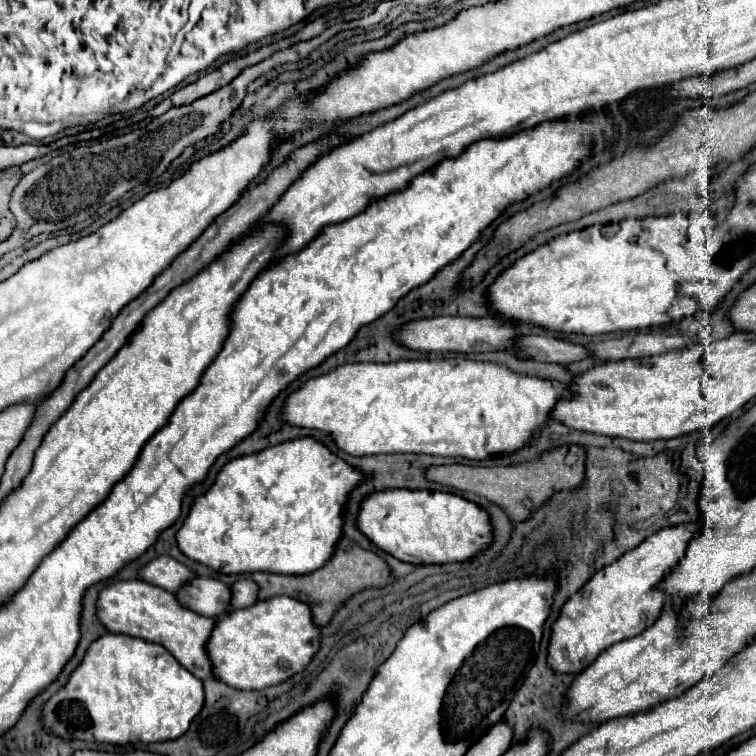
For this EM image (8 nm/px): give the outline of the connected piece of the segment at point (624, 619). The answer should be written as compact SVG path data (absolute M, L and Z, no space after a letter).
M694 522L694 524L682 524L682 528L666 528L662 532L648 536L640 546L626 552L624 556L620 556L616 562L604 566L602 570L598 570L586 582L586 586L582 586L574 596L570 596L570 600L562 606L560 616L552 624L552 634L550 634L550 642L548 642L548 666L550 666L550 670L554 674L560 674L560 672L562 674L580 674L608 646L622 642L622 640L628 640L628 638L634 638L640 632L644 632L646 628L650 628L656 622L656 618L662 614L662 608L666 602L666 596L660 590L656 590L656 584L666 576L666 572L670 568L674 568L678 564L680 556L686 550L686 544L700 530L702 530L702 522Z

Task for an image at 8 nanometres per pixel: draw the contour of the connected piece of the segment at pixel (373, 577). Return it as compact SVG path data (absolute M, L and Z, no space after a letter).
M342 538L334 556L328 560L326 566L322 566L316 572L304 574L304 576L282 576L282 574L270 574L270 572L254 572L254 582L260 586L260 600L268 600L272 596L292 596L296 600L306 602L312 608L314 624L328 626L328 622L334 618L336 610L356 592L362 592L366 588L382 588L392 584L396 578L390 572L390 566L386 560L382 560L376 552L360 548L356 542Z

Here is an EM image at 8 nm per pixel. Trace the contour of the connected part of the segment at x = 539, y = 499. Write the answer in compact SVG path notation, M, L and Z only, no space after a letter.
M562 446L562 448L546 452L538 460L522 462L516 466L496 466L496 468L464 466L464 464L432 466L428 470L426 478L432 482L438 482L438 484L462 490L462 492L474 492L478 496L484 496L490 502L502 506L512 522L526 522L556 492L580 488L586 478L584 464L586 464L586 448L584 446Z

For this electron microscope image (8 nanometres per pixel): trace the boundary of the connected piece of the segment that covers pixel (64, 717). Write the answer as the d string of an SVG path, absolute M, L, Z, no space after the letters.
M106 634L98 638L86 652L82 664L74 670L66 688L54 694L44 710L44 728L64 740L98 740L112 744L128 742L166 742L184 736L190 722L204 706L204 686L186 668L182 668L174 656L160 644L130 638L122 634Z

